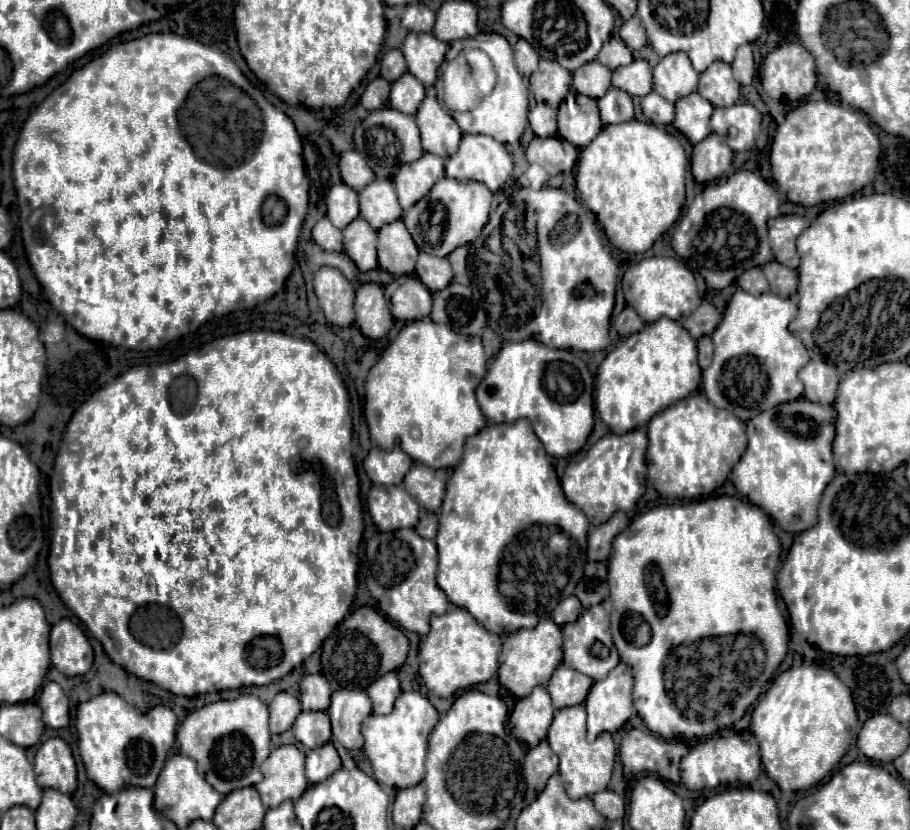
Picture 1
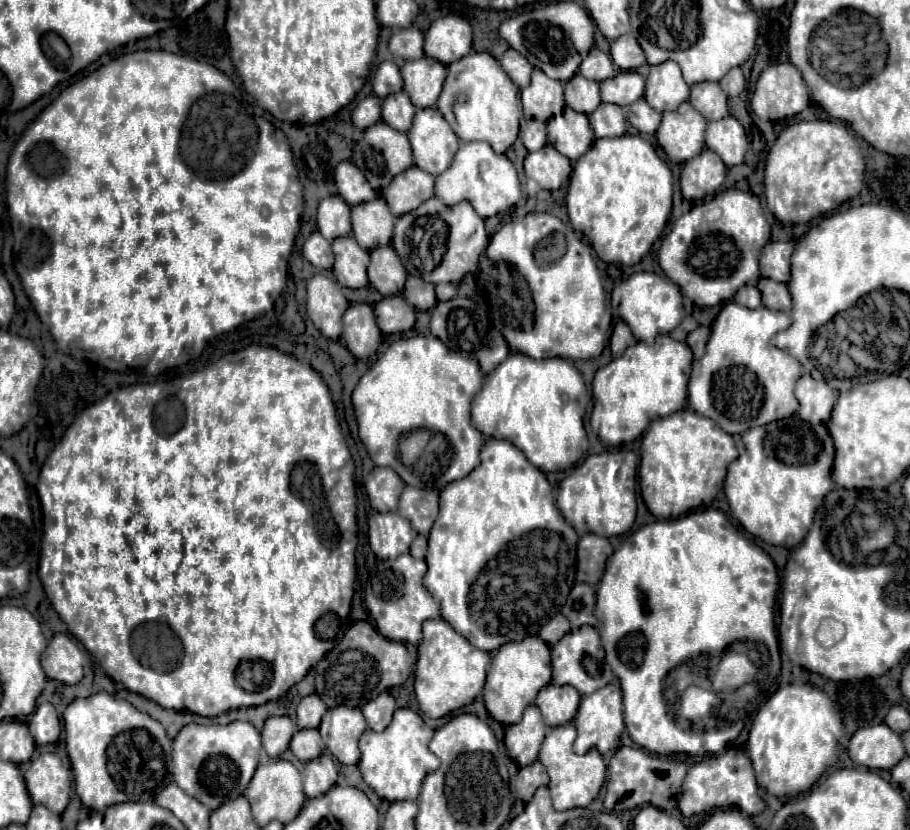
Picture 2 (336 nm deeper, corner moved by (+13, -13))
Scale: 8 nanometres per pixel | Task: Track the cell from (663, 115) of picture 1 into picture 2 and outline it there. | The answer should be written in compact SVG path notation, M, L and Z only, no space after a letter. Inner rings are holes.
M639 98L635 104L629 104L625 108L625 116L641 134L653 134L661 124L661 112L655 112L645 102L645 98Z

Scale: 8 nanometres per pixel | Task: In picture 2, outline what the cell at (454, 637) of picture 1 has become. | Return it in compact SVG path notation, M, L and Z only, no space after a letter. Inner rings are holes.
M443 618L423 622L423 640L419 642L419 660L415 670L415 696L421 712L429 718L441 718L459 710L481 694L491 654L473 648L461 634L457 634Z

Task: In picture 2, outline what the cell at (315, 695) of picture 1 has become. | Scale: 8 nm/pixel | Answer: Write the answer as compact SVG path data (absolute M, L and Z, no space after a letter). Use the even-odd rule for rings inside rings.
M317 694L305 696L297 706L297 726L299 728L317 728L327 706Z

